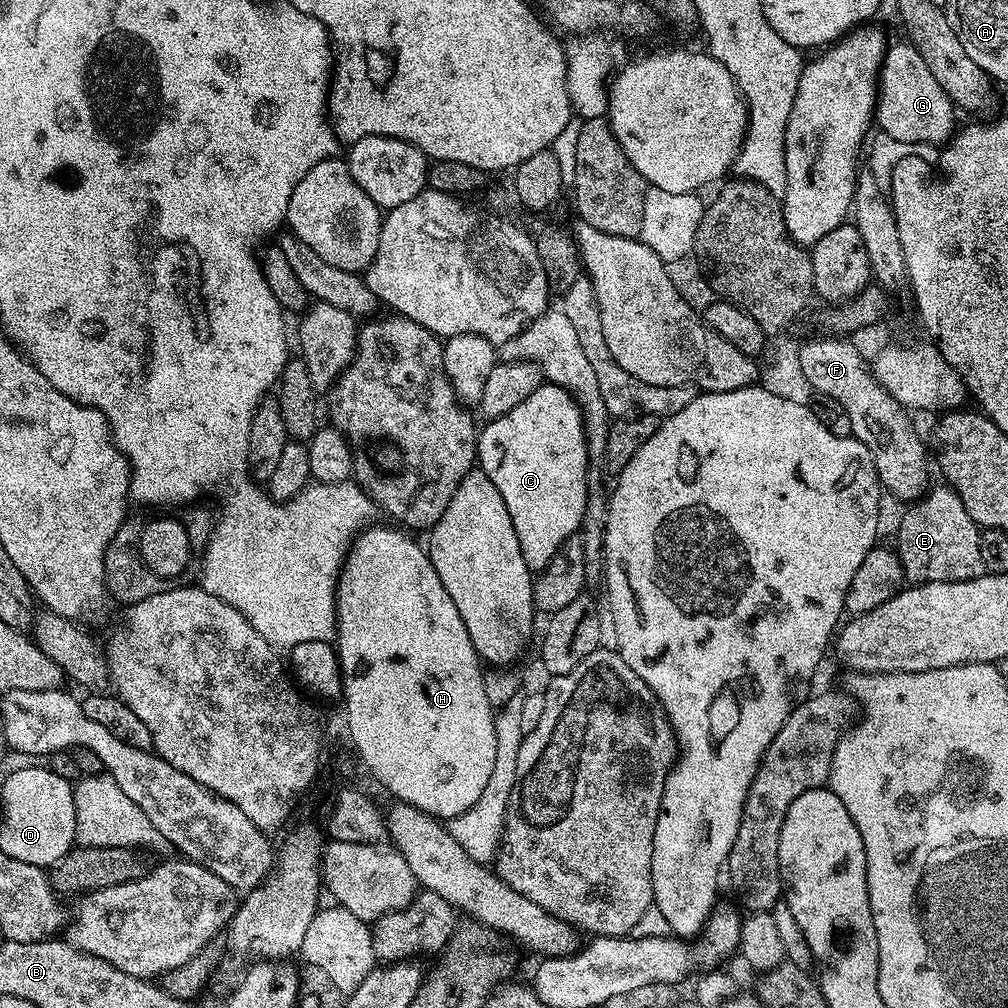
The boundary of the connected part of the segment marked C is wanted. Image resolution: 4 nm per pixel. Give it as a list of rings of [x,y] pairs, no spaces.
[[[545,382],[540,385],[538,390],[534,390],[534,394],[530,394],[530,398],[526,398],[526,402],[518,402],[518,406],[514,406],[514,410],[502,414],[496,420],[488,420],[485,425],[485,428],[483,425],[479,429],[476,442],[478,466],[488,475],[490,482],[494,482],[495,488],[498,489],[498,494],[502,494],[502,502],[506,502],[506,511],[510,514],[510,522],[514,522],[514,534],[518,534],[518,546],[522,546],[522,558],[526,558],[528,569],[533,574],[538,574],[556,557],[557,552],[560,551],[560,547],[569,538],[581,531],[584,522],[584,511],[588,505],[588,474],[590,471],[588,439],[584,433],[584,416],[581,414],[572,393],[561,388],[559,383],[552,382],[551,384],[551,382]]]

